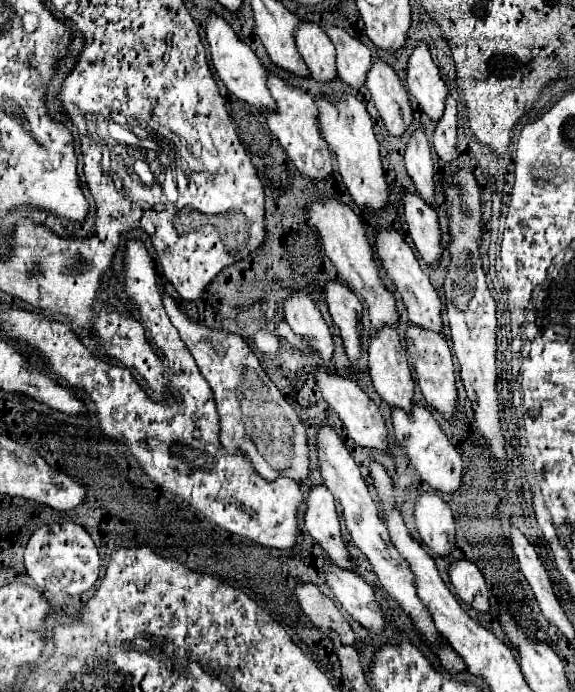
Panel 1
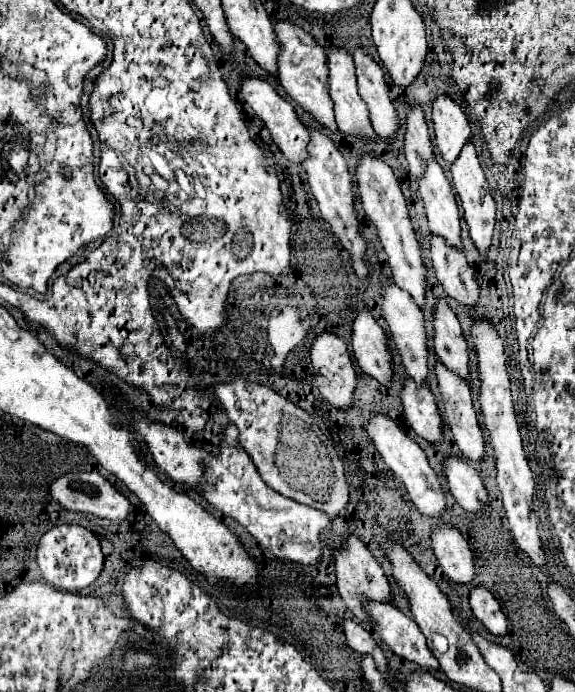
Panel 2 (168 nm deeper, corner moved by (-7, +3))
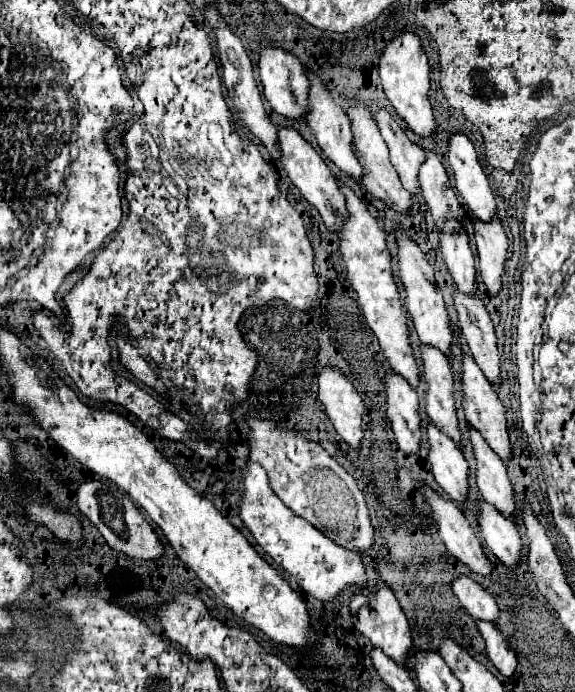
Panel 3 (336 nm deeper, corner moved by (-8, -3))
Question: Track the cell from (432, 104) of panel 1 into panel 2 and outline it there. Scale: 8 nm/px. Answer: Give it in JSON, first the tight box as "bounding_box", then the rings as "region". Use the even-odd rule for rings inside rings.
{"bounding_box":[431,94,471,162],"region":[[[437,94],[433,100],[431,118],[433,118],[437,148],[445,158],[445,162],[453,162],[463,144],[471,140],[467,116],[449,94]]]}

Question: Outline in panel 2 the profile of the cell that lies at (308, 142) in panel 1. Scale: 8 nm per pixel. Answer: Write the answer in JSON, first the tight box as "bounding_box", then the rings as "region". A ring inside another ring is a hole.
{"bounding_box":[301,128,369,280],"region":[[[309,128],[309,134],[311,134],[311,140],[307,144],[309,156],[301,162],[303,170],[307,172],[309,188],[315,196],[315,200],[319,202],[323,218],[331,224],[333,232],[339,236],[343,246],[349,250],[357,276],[361,280],[365,280],[365,276],[369,272],[363,262],[363,252],[365,252],[367,242],[363,238],[359,238],[359,222],[357,222],[357,214],[353,210],[353,184],[351,184],[351,176],[347,170],[347,162],[343,160],[339,148],[335,146],[335,142],[329,138],[329,134],[323,128]]]}

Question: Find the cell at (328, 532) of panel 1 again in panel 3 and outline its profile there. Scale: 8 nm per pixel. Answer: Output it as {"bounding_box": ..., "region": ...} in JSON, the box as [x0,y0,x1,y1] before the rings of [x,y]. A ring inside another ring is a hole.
{"bounding_box":[350,582,412,664],"region":[[[384,582],[378,584],[378,592],[372,598],[362,596],[362,594],[352,596],[350,612],[354,614],[356,628],[372,642],[372,646],[380,648],[386,656],[390,656],[398,664],[404,664],[408,660],[408,654],[412,652],[412,632],[398,600],[394,598],[392,590]]]}

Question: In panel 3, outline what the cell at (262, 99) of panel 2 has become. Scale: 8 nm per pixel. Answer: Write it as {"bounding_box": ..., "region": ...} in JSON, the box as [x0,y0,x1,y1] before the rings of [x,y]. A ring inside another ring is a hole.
{"bounding_box":[278,128,348,234],"region":[[[280,128],[278,136],[280,136],[280,148],[282,148],[280,168],[288,174],[288,178],[294,182],[294,186],[300,190],[300,194],[320,212],[322,222],[334,234],[334,230],[338,230],[338,226],[342,224],[344,216],[348,216],[348,212],[346,212],[346,196],[340,192],[334,174],[324,164],[322,156],[294,128]]]}

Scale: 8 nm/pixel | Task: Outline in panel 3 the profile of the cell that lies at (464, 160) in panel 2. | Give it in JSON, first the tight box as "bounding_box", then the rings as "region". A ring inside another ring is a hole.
{"bounding_box":[474,220,508,294],"region":[[[500,220],[474,222],[474,236],[478,248],[480,276],[490,294],[498,294],[502,288],[502,272],[508,254],[508,238]]]}

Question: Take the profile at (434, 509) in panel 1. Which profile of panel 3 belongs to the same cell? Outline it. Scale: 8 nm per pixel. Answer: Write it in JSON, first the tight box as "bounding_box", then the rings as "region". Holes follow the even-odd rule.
{"bounding_box":[452,576,500,622],"region":[[[458,576],[452,584],[454,594],[458,596],[460,604],[464,610],[474,618],[474,620],[484,620],[484,622],[498,622],[500,618],[500,608],[490,592],[486,592],[482,586],[476,584],[476,580],[468,576]]]}

